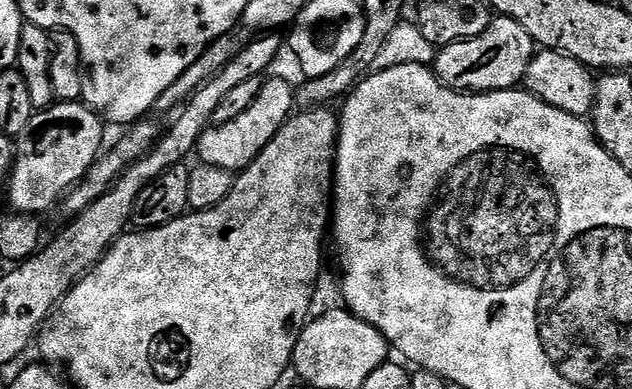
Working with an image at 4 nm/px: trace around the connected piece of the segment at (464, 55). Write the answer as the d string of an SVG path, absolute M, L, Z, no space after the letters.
M502 17L492 18L490 25L481 33L472 39L457 41L451 43L448 47L438 48L433 70L435 76L447 87L452 87L455 91L464 93L486 93L489 91L509 91L518 88L526 80L527 70L531 64L531 58L537 54L537 44L517 21L504 19Z

